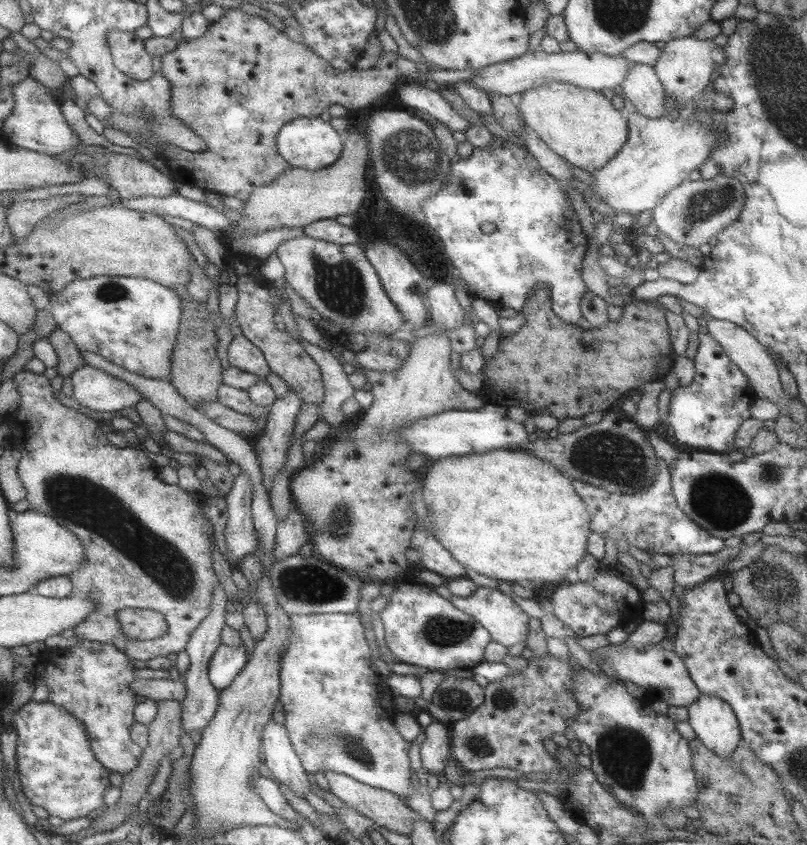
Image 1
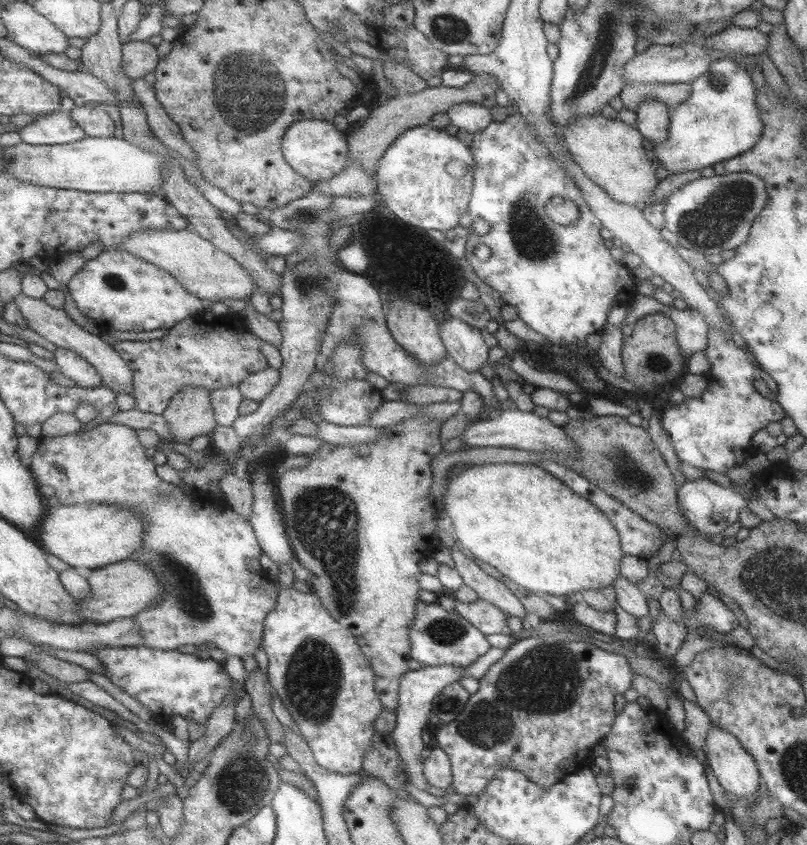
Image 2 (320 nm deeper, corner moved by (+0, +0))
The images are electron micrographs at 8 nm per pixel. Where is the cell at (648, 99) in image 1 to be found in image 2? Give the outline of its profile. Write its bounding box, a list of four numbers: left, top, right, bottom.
[634,101,670,144]

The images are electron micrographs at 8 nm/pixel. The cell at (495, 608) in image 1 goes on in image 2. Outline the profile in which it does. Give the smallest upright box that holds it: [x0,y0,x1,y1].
[454,599,511,635]

